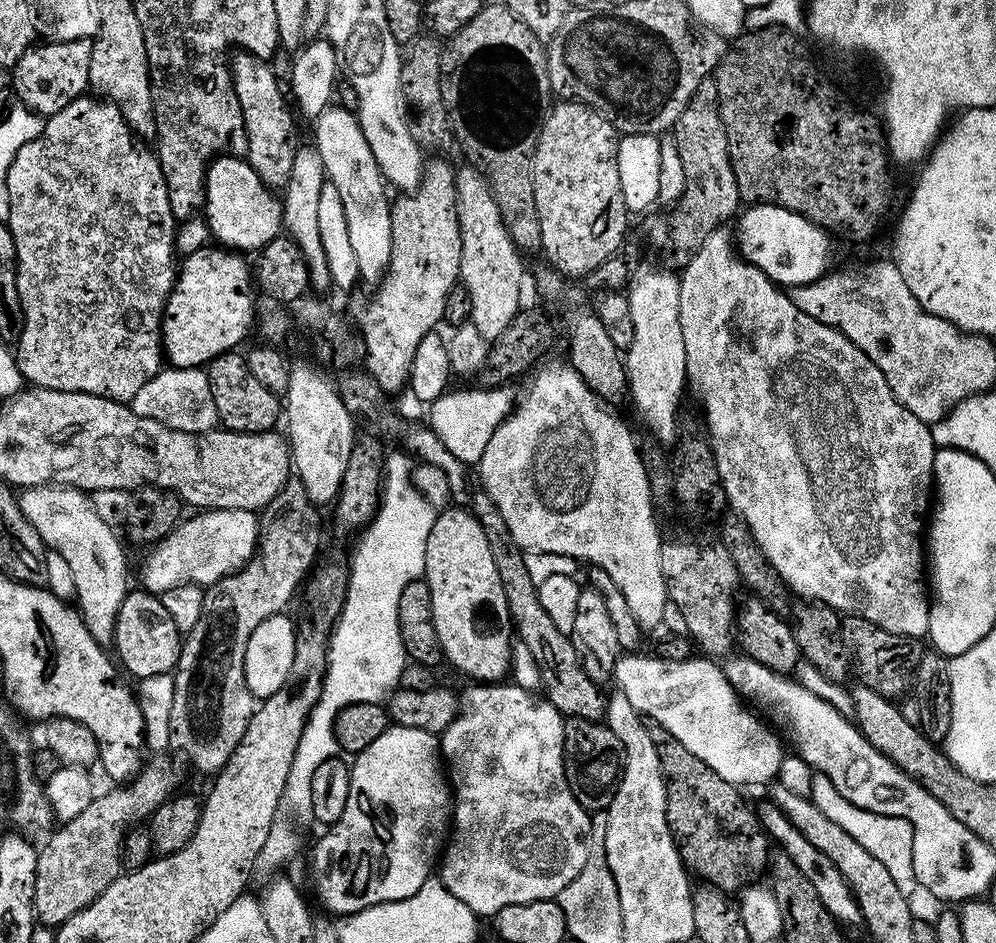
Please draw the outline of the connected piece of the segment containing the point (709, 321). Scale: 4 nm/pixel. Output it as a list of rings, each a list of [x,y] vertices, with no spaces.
[[[727,227],[715,228],[706,238],[704,247],[692,255],[683,265],[684,272],[679,277],[681,284],[681,326],[686,350],[687,383],[691,391],[700,395],[704,407],[703,423],[706,425],[708,440],[712,443],[714,458],[718,466],[724,495],[731,511],[746,522],[752,540],[766,554],[768,564],[782,577],[793,593],[796,592],[808,602],[819,602],[823,607],[834,608],[837,613],[848,614],[866,600],[866,588],[876,588],[878,578],[874,578],[872,568],[878,564],[880,550],[890,548],[888,544],[898,544],[902,548],[922,542],[922,529],[930,516],[930,501],[934,496],[934,458],[936,443],[932,441],[932,429],[923,424],[890,390],[882,370],[874,366],[858,350],[854,342],[837,328],[818,322],[810,314],[794,306],[791,295],[772,283],[772,279],[758,265],[744,260],[732,245],[732,236]]]

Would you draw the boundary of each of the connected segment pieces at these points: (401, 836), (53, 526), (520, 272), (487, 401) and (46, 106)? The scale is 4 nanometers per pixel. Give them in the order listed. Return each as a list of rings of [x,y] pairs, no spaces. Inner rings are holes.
[[[401,724],[390,726],[380,737],[374,738],[366,750],[355,753],[350,764],[350,794],[346,798],[346,810],[342,810],[342,818],[327,829],[328,832],[312,848],[312,880],[316,883],[316,896],[325,904],[327,911],[332,914],[342,912],[349,914],[362,911],[372,904],[390,903],[395,900],[410,898],[416,894],[422,885],[433,875],[438,864],[438,857],[446,844],[446,837],[450,832],[452,824],[452,813],[454,811],[454,796],[450,791],[450,780],[446,775],[446,765],[440,751],[440,741],[433,733],[424,728],[411,728]]]
[[[37,484],[19,493],[20,512],[41,535],[51,551],[62,554],[74,570],[76,587],[75,603],[84,618],[86,630],[93,638],[108,646],[116,638],[116,615],[125,596],[130,591],[128,585],[128,564],[124,561],[124,548],[117,533],[94,510],[89,493],[63,484]]]
[[[475,167],[460,168],[456,178],[456,212],[460,222],[460,237],[462,238],[462,262],[460,263],[460,280],[470,290],[472,303],[471,324],[481,331],[482,335],[495,338],[503,334],[510,326],[513,318],[521,311],[520,287],[524,284],[524,264],[520,261],[521,249],[510,238],[508,225],[502,218],[502,210],[498,206],[496,196],[488,181]]]
[[[512,386],[460,388],[457,392],[448,390],[430,404],[432,420],[430,427],[455,457],[470,465],[479,465],[486,445],[494,438],[494,430],[510,415],[518,403],[518,392]]]
[[[53,40],[37,42],[11,65],[12,91],[21,105],[43,118],[58,114],[70,102],[85,95],[89,87],[92,40]]]

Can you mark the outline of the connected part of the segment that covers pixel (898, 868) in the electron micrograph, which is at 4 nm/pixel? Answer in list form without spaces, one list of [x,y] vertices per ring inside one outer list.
[[[820,773],[813,775],[809,798],[816,807],[822,810],[825,816],[846,830],[852,838],[857,839],[866,850],[878,858],[879,862],[882,862],[882,865],[886,866],[900,891],[905,894],[917,891],[918,885],[914,874],[914,858],[912,857],[912,827],[908,820],[878,816],[872,811],[854,806],[842,794],[839,794],[830,778],[826,778]]]

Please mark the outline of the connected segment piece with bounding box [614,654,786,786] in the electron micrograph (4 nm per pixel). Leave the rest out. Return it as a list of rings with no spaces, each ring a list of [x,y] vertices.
[[[656,654],[638,655],[621,655],[614,673],[619,695],[628,699],[633,710],[648,720],[657,720],[690,754],[698,754],[726,782],[737,786],[767,785],[779,777],[780,764],[786,755],[781,737],[732,689],[723,667],[715,659],[670,662]]]

